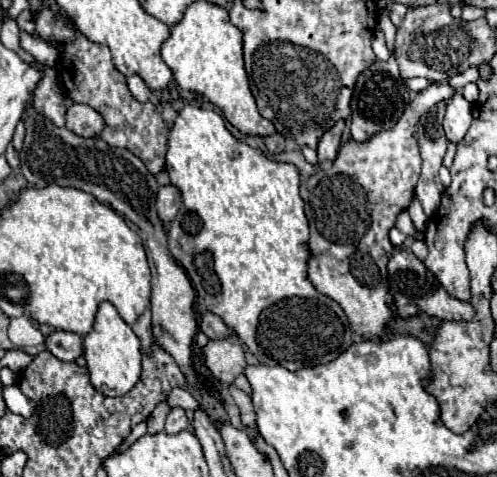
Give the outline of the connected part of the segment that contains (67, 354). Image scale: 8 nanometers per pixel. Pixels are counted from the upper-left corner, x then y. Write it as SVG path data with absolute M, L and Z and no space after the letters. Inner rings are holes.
M54 331L46 339L48 351L60 361L74 361L82 355L82 337L68 331Z

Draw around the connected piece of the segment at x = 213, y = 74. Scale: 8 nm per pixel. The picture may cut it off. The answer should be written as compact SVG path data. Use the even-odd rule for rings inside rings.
M206 1L192 3L162 45L162 59L172 69L174 79L182 89L206 97L240 133L258 137L276 133L274 125L258 113L242 59L242 31L230 23L224 7Z

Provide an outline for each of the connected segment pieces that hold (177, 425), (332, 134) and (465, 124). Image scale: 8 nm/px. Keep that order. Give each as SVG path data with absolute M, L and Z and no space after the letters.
M174 407L174 409L168 413L168 417L166 417L166 429L164 429L164 433L176 435L176 433L188 429L188 425L190 425L190 423L188 423L188 419L186 419L186 413L184 413L180 407Z
M338 121L332 129L328 129L318 145L318 161L326 163L326 161L334 161L334 157L338 155L338 149L342 145L342 133L344 133L344 121Z
M456 93L448 105L446 105L446 115L444 115L444 131L446 131L446 137L448 141L454 141L454 143L460 143L472 123L472 105L460 95Z

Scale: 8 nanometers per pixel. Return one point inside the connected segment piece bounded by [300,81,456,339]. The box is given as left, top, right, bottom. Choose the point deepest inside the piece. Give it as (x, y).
(350, 213)

